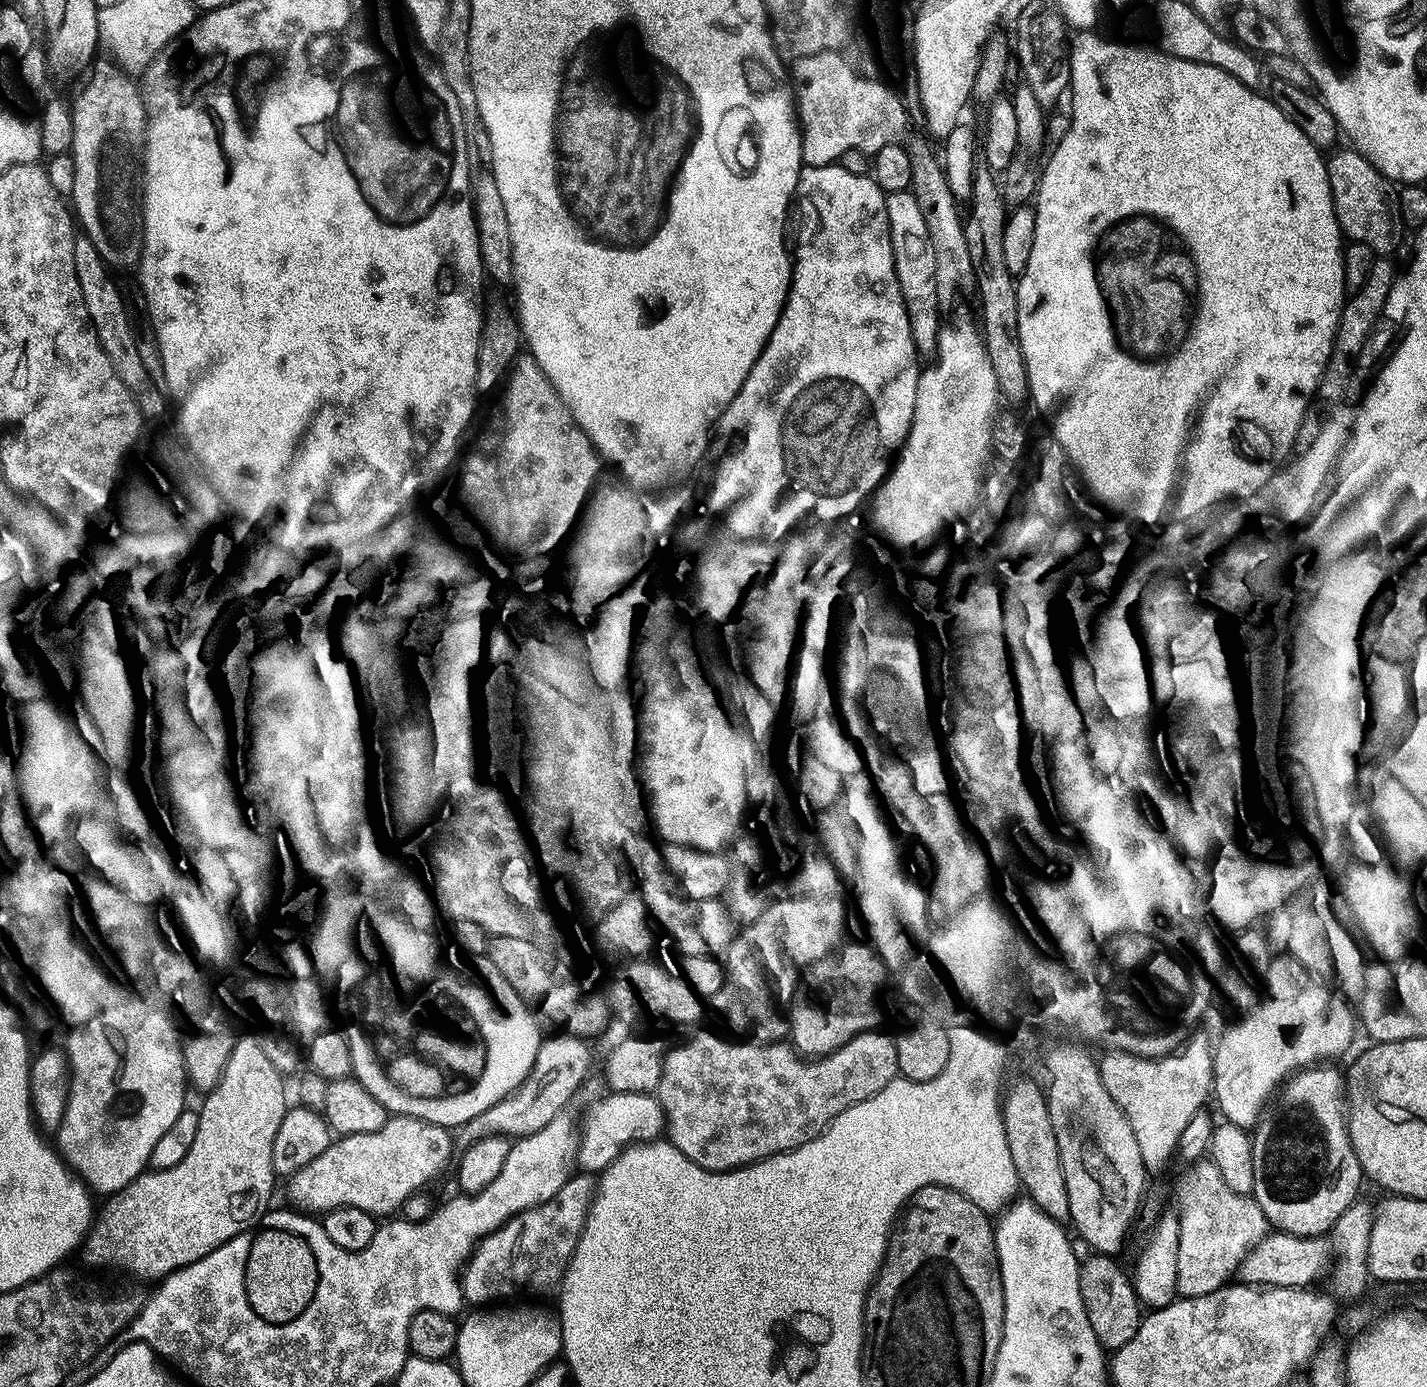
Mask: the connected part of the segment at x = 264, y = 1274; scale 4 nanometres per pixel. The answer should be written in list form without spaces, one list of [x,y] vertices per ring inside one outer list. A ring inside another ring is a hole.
[[[257,1223],[254,1230],[246,1232],[244,1264],[246,1264],[248,1298],[250,1298],[252,1306],[258,1310],[258,1314],[262,1314],[264,1318],[274,1320],[274,1322],[288,1320],[296,1312],[300,1312],[306,1302],[316,1300],[316,1276],[322,1276],[322,1272],[320,1272],[320,1266],[316,1264],[314,1250],[304,1234],[298,1234],[298,1232],[292,1232],[286,1228],[276,1228],[276,1226],[270,1226],[270,1230],[268,1230],[266,1226]]]

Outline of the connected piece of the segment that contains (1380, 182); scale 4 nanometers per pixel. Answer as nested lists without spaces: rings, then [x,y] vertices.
[[[1336,150],[1327,157],[1330,190],[1334,202],[1334,214],[1340,231],[1349,241],[1370,246],[1377,254],[1392,254],[1406,233],[1406,225],[1400,219],[1398,188],[1387,176],[1383,176],[1361,152]]]

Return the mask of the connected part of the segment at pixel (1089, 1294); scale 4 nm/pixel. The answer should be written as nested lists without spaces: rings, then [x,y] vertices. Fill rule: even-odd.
[[[1092,1254],[1089,1257],[1080,1266],[1082,1306],[1086,1310],[1086,1318],[1090,1318],[1090,1330],[1094,1330],[1098,1342],[1105,1350],[1115,1350],[1126,1346],[1126,1342],[1134,1338],[1142,1319],[1142,1305],[1129,1273],[1120,1269],[1116,1258],[1108,1254]]]

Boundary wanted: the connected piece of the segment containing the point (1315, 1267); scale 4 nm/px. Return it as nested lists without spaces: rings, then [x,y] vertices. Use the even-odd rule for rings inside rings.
[[[1279,1230],[1269,1231],[1267,1236],[1263,1236],[1260,1241],[1257,1242],[1255,1246],[1248,1251],[1246,1254],[1246,1258],[1242,1258],[1242,1262],[1240,1263],[1240,1267],[1238,1269],[1238,1276],[1243,1283],[1246,1284],[1254,1284],[1257,1286],[1271,1286],[1273,1288],[1308,1288],[1314,1280],[1318,1279],[1320,1276],[1320,1271],[1325,1271],[1326,1265],[1330,1260],[1330,1244],[1327,1239],[1321,1238],[1319,1236],[1291,1236],[1288,1232],[1282,1232]]]

